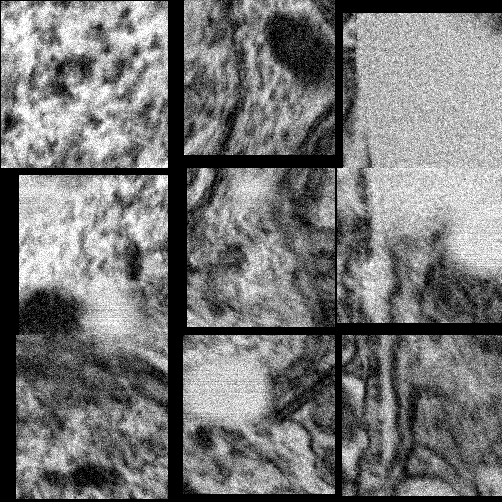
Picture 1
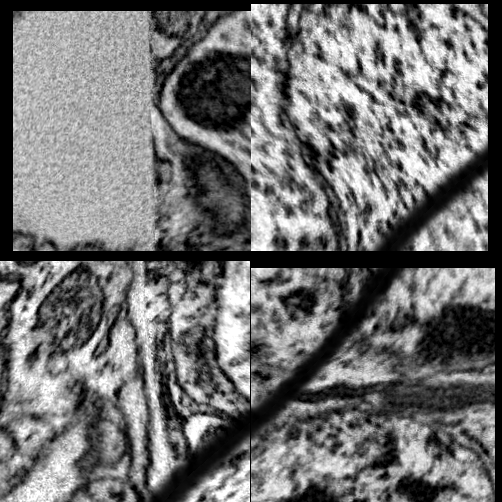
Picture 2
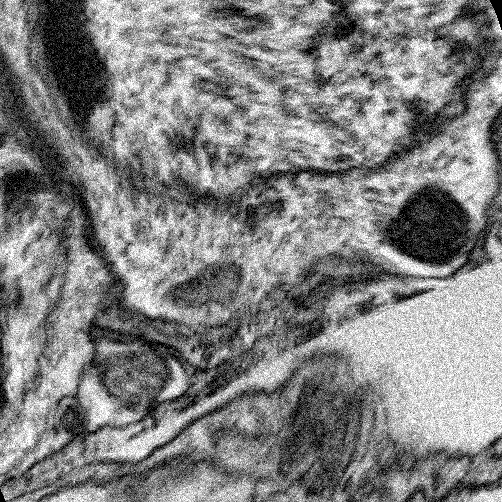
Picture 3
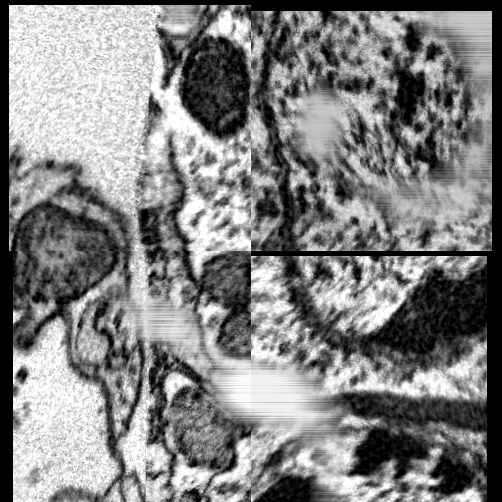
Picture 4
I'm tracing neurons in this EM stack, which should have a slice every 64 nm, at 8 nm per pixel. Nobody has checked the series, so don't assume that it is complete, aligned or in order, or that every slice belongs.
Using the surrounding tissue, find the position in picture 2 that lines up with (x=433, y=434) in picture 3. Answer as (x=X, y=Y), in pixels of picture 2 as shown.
(x=25, y=207)

